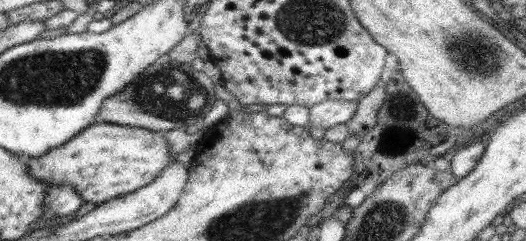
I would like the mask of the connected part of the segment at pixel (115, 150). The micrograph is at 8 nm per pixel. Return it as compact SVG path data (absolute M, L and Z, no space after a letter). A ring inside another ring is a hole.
M93 123L67 144L39 158L23 158L29 172L47 186L63 183L75 188L85 203L103 204L131 194L158 178L175 156L163 132L118 124Z

